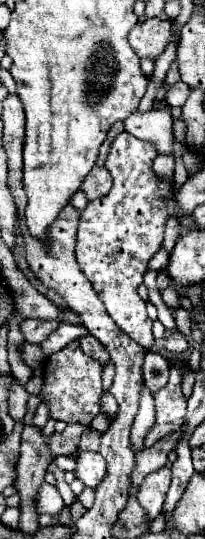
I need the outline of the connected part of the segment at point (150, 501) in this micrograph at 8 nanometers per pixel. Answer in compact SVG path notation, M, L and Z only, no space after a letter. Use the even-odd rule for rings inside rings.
M162 467L158 471L158 477L144 479L144 483L140 485L140 491L136 493L140 505L146 509L150 519L156 519L162 511L162 505L164 505L166 493L168 493L170 475L172 475L172 471L168 467Z

